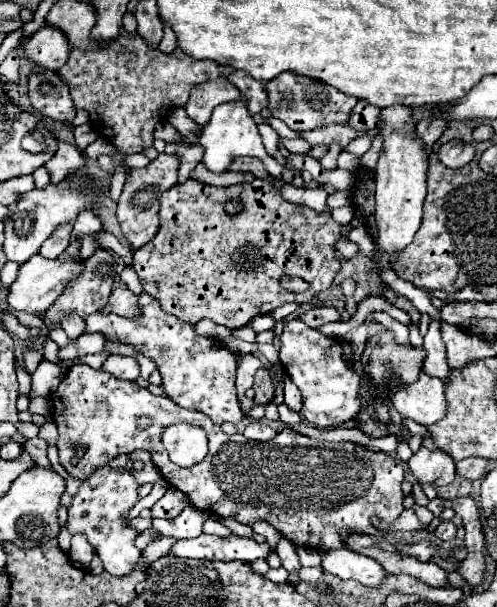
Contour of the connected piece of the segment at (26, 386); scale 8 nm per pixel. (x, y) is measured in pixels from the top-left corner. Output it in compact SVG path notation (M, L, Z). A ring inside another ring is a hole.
M18 370L19 394L28 396L32 392L32 376L26 370Z

